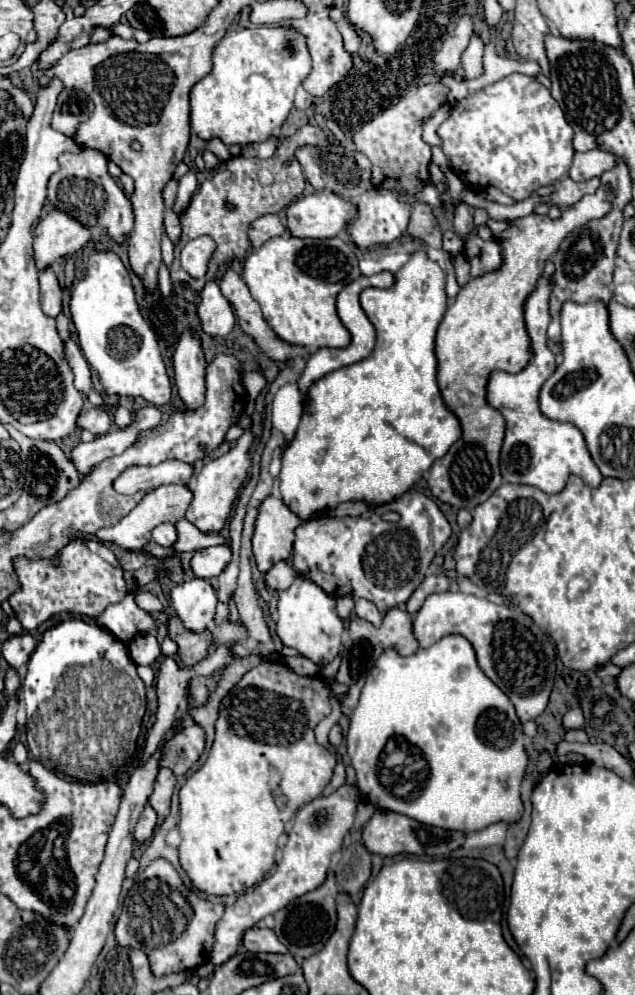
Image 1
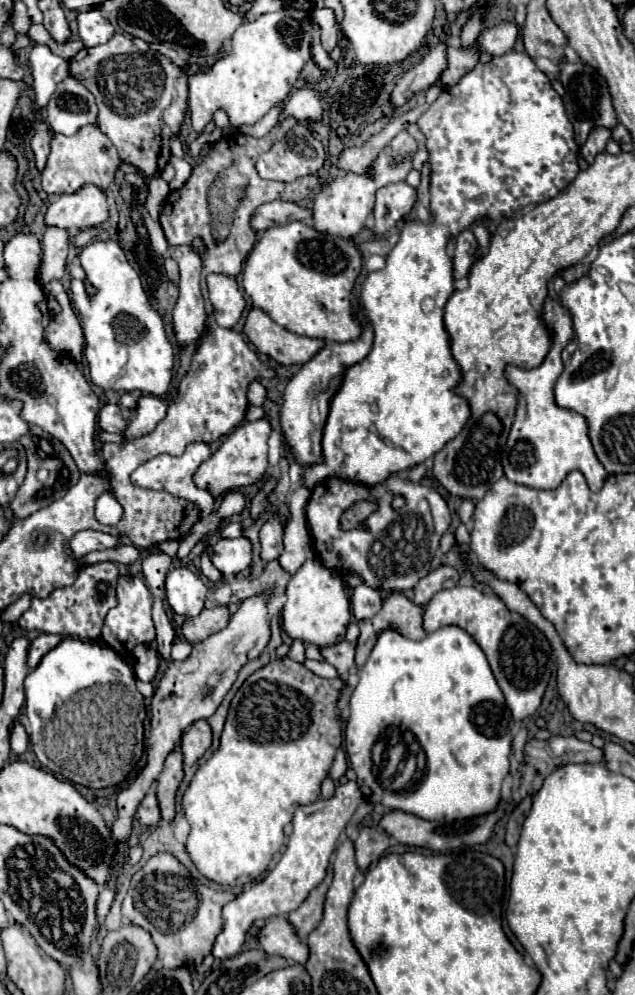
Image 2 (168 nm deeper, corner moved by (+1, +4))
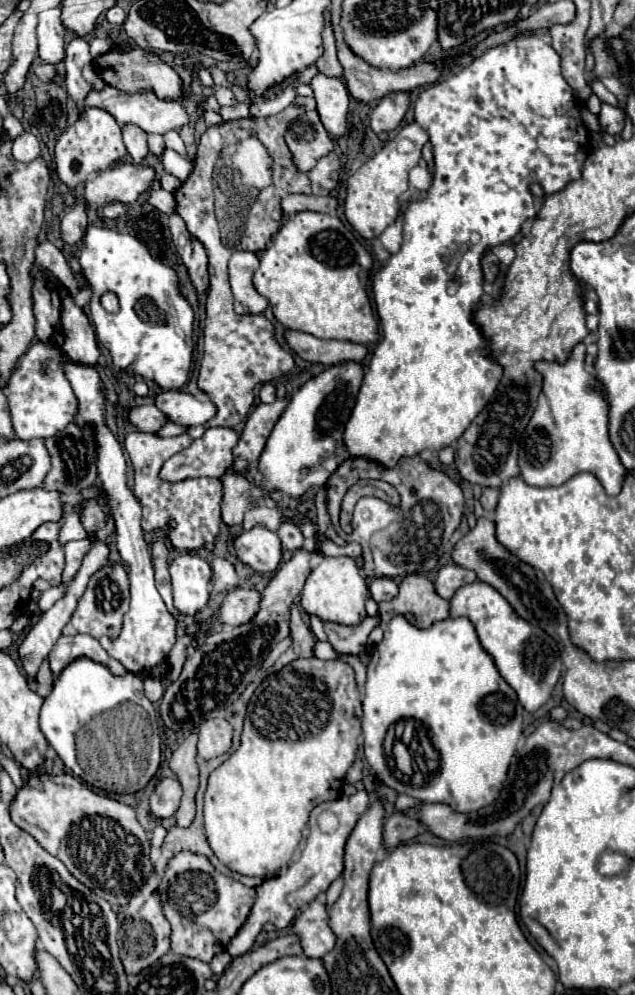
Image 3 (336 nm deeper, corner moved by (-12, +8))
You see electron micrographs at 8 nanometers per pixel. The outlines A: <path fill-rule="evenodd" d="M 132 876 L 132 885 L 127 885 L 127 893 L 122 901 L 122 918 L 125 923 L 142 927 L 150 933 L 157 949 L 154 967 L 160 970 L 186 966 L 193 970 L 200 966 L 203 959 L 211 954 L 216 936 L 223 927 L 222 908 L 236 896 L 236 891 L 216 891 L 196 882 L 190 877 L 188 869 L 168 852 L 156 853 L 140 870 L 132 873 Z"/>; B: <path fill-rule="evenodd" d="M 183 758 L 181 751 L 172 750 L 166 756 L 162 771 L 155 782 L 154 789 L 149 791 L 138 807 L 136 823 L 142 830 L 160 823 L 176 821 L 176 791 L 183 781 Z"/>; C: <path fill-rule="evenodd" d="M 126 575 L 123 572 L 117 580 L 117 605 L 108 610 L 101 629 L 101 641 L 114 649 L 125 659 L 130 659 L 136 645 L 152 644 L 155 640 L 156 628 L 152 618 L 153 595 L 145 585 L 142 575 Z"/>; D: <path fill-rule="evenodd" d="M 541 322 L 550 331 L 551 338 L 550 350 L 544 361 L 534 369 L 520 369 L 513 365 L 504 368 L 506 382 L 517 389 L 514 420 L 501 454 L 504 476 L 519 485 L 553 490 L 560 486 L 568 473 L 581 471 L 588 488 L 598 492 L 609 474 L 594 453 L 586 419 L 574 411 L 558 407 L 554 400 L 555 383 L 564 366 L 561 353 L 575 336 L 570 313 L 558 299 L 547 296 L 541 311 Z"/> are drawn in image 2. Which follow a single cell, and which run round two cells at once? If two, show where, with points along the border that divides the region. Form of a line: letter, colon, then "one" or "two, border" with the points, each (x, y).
A: one
B: two, border (154, 789), (158, 806), (162, 822)
C: one
D: one

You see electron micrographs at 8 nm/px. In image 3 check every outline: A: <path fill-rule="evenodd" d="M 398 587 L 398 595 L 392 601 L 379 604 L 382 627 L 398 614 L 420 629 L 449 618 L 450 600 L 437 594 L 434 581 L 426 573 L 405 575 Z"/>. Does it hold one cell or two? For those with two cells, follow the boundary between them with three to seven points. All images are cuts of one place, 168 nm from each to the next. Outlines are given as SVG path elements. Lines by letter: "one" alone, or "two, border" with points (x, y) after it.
A: one

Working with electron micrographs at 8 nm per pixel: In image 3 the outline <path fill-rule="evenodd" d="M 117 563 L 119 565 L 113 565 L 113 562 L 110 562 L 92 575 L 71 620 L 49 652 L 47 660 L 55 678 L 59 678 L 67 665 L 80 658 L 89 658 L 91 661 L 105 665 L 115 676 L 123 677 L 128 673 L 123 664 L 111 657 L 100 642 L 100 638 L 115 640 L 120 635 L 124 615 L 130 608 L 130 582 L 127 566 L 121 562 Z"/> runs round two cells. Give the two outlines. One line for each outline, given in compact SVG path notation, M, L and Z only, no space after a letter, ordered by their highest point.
M110 562L92 575L62 634L66 636L87 634L97 640L100 638L115 640L120 635L124 615L130 608L130 582L127 566L121 562L117 563L119 565Z
M61 634L49 652L47 660L55 678L59 678L67 665L80 658L89 658L91 661L105 665L115 676L123 677L128 673L123 664L111 657L101 646L100 640L87 634L72 636Z

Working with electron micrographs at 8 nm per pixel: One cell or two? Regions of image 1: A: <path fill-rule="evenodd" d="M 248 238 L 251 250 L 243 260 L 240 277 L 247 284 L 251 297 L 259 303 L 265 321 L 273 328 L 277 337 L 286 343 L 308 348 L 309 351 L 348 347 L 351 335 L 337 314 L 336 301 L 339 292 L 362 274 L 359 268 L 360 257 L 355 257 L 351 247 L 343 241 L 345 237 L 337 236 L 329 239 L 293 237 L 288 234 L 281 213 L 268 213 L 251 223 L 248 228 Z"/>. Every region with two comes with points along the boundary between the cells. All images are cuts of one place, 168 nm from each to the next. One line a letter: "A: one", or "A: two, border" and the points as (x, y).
A: two, border (287, 234), (272, 236), (257, 248), (251, 249)

